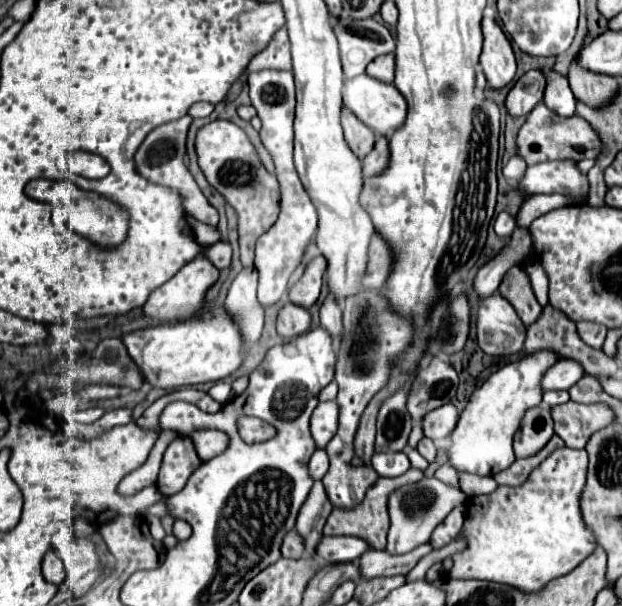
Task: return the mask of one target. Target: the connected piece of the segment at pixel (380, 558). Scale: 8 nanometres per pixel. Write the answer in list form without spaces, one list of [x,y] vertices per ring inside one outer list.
[[[423,544],[423,546],[415,548],[415,550],[411,550],[409,554],[401,554],[401,556],[389,556],[383,550],[365,552],[361,556],[361,560],[359,560],[361,576],[363,578],[375,578],[375,576],[393,576],[393,574],[409,572],[431,550],[433,548],[429,544]]]

